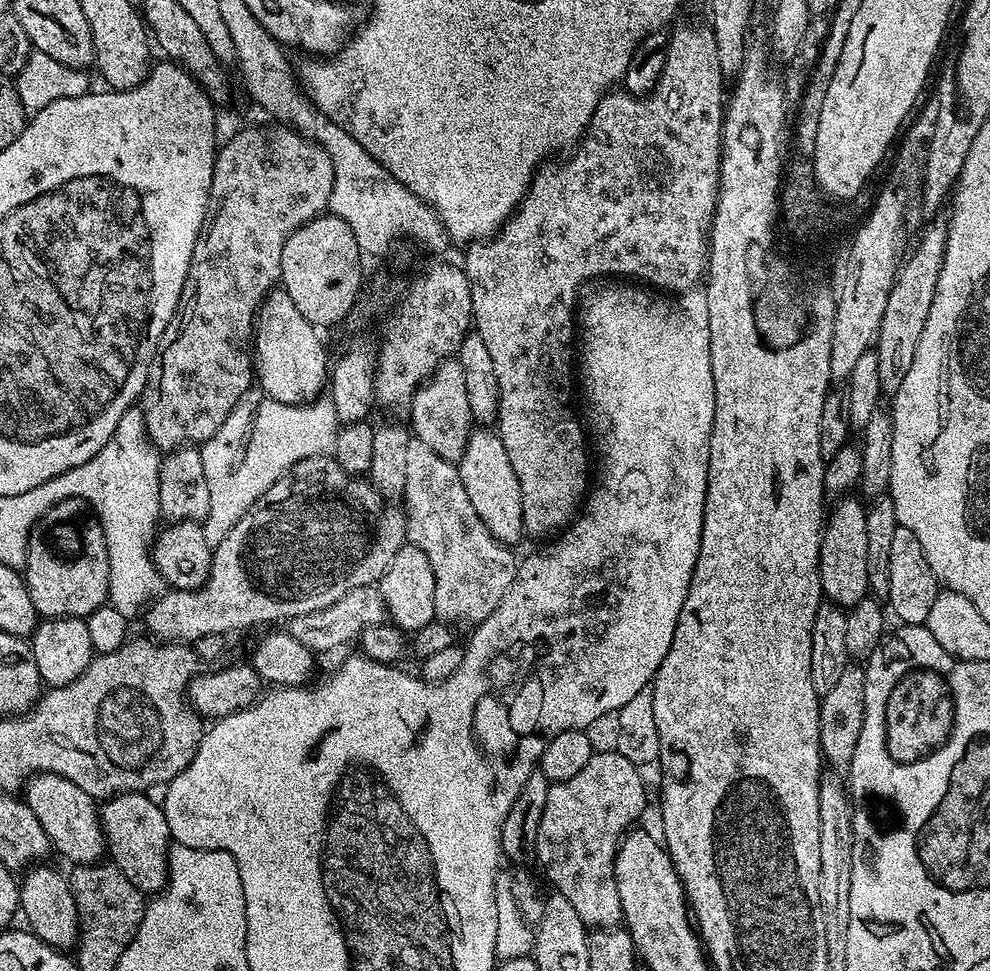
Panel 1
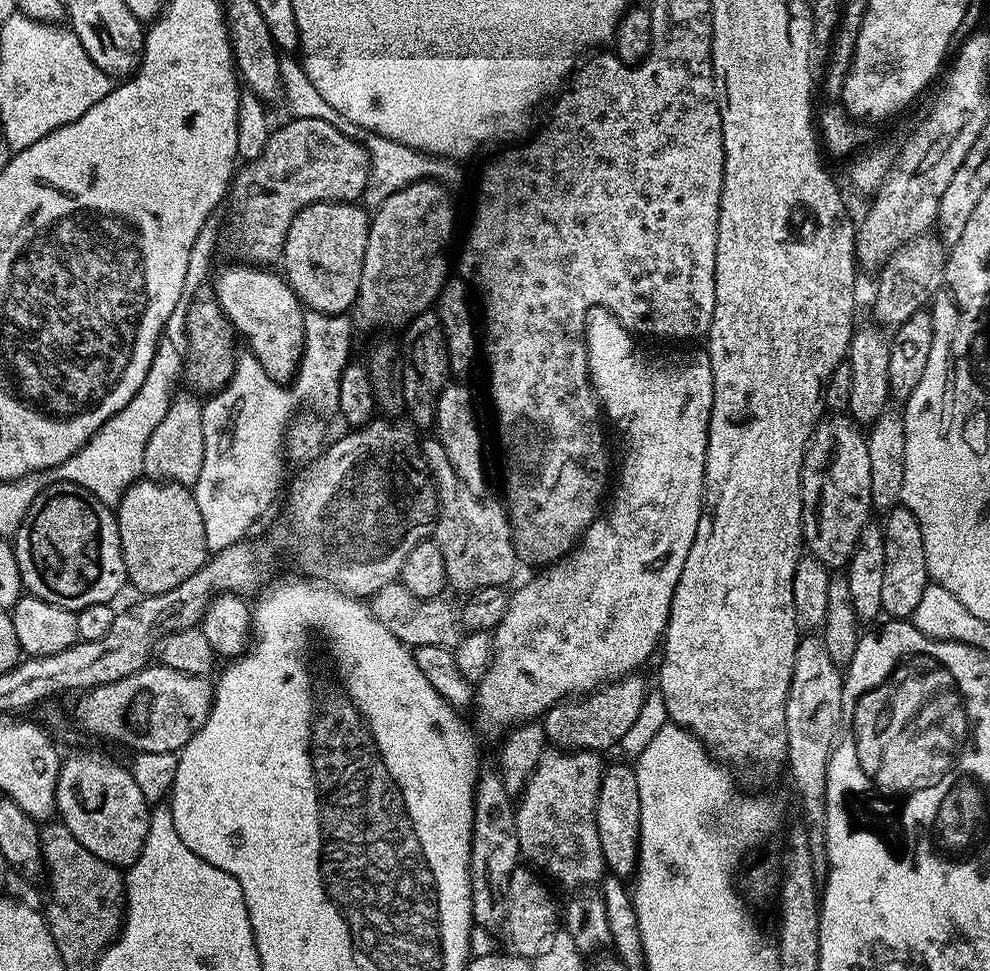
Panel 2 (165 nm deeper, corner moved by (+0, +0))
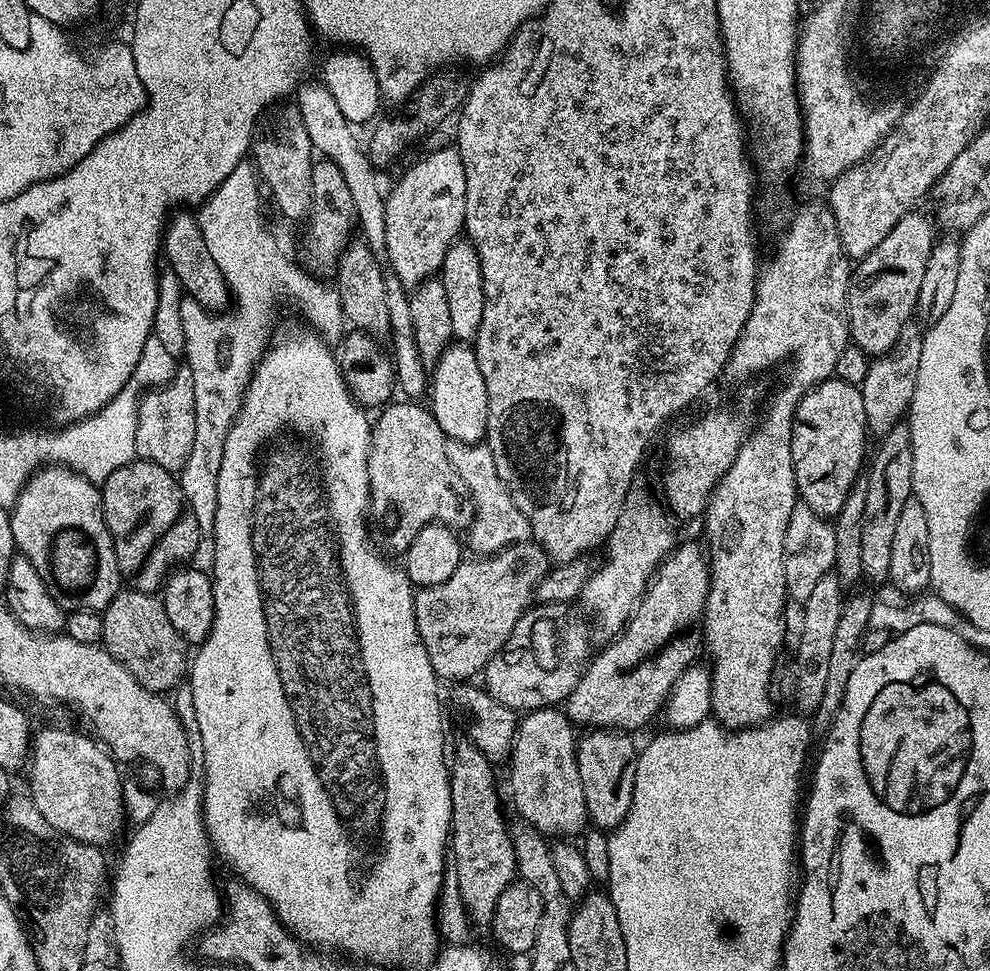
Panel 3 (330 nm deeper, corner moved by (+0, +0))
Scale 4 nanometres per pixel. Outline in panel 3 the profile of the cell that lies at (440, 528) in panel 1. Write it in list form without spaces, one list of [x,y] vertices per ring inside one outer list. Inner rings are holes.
[[[450,440],[446,442],[446,458],[450,458],[450,466],[454,466],[454,470],[458,470],[458,478],[460,484],[466,489],[467,495],[474,502],[476,507],[476,517],[467,525],[468,540],[466,536],[466,544],[473,548],[476,554],[491,554],[493,552],[501,552],[502,549],[508,548],[512,544],[526,544],[532,540],[532,530],[530,522],[526,520],[526,514],[522,514],[522,510],[518,510],[518,506],[512,501],[512,495],[506,490],[506,486],[502,482],[502,478],[498,476],[498,466],[494,464],[494,454],[489,450],[487,443],[467,444],[466,442],[458,442]]]

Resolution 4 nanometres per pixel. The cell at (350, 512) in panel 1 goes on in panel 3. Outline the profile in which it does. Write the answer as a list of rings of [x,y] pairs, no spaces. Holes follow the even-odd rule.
[[[392,402],[375,417],[372,425],[372,451],[368,453],[368,495],[374,532],[389,548],[389,553],[407,552],[410,542],[418,538],[418,530],[427,524],[467,525],[476,517],[474,502],[455,492],[460,479],[458,470],[446,458],[446,442],[442,426],[434,414],[420,402]]]

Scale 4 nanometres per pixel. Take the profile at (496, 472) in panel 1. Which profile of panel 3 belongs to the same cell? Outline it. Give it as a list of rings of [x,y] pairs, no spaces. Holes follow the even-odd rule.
[[[453,342],[441,354],[430,372],[430,410],[450,440],[481,443],[488,435],[488,399],[482,370],[478,370],[475,347],[464,342]]]

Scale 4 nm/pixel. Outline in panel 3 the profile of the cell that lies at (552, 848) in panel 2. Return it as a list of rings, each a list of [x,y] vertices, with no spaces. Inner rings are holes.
[[[556,706],[538,708],[535,712],[527,713],[516,726],[516,741],[512,743],[510,757],[512,804],[516,807],[517,814],[520,815],[517,817],[523,823],[534,826],[546,838],[579,837],[589,823],[586,794],[582,794],[582,778],[578,775],[577,743],[577,729],[567,715]]]

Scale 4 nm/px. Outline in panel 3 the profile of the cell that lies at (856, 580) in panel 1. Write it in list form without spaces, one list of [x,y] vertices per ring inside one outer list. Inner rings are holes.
[[[835,378],[823,380],[822,383],[813,386],[798,402],[796,416],[792,419],[792,461],[796,475],[796,490],[799,499],[806,506],[810,506],[814,514],[834,518],[840,513],[854,482],[861,479],[862,469],[866,464],[864,447],[867,446],[868,440],[870,441],[870,433],[866,422],[866,410],[862,406],[862,394],[857,385]]]

